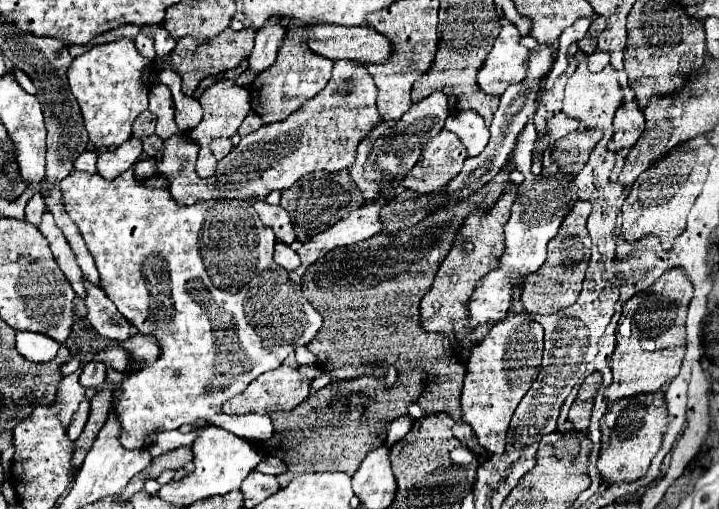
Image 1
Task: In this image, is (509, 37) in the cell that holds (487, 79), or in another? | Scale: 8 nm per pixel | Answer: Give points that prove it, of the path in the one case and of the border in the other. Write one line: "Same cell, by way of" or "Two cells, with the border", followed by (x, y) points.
Same cell, by way of (500, 59)

